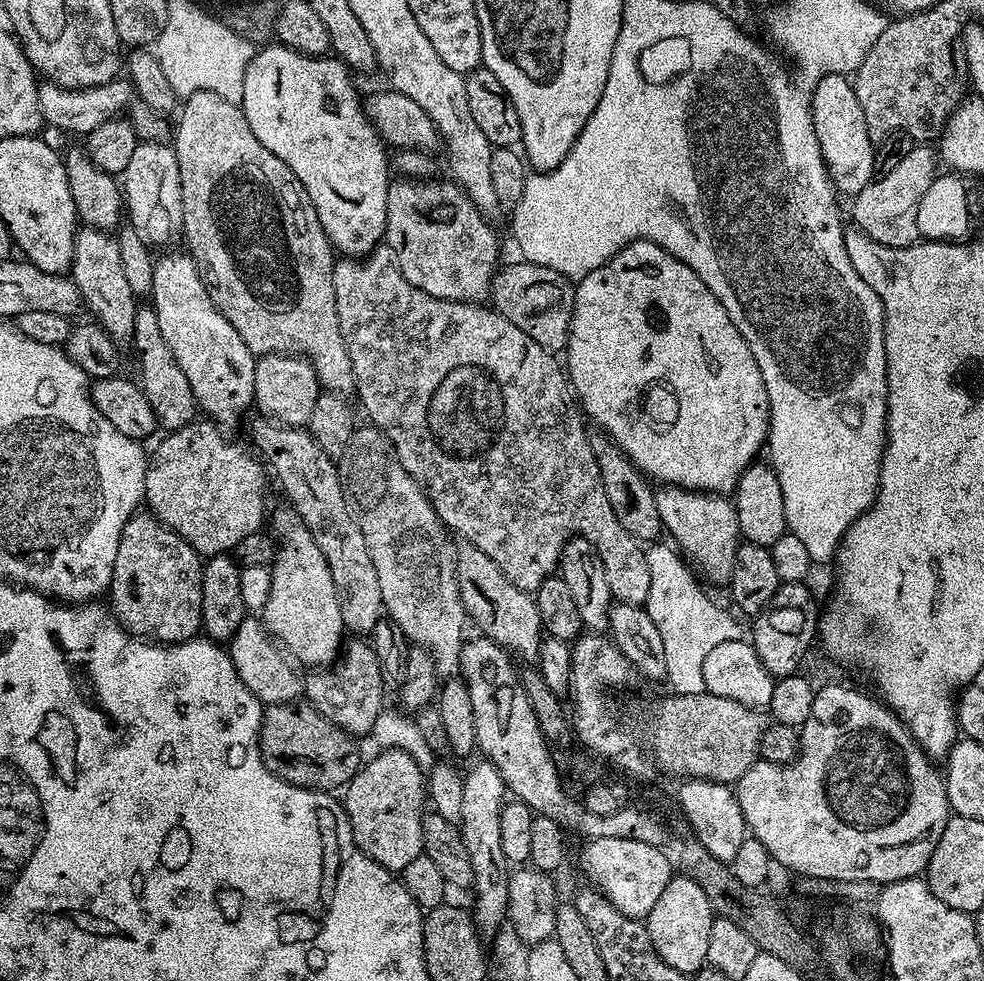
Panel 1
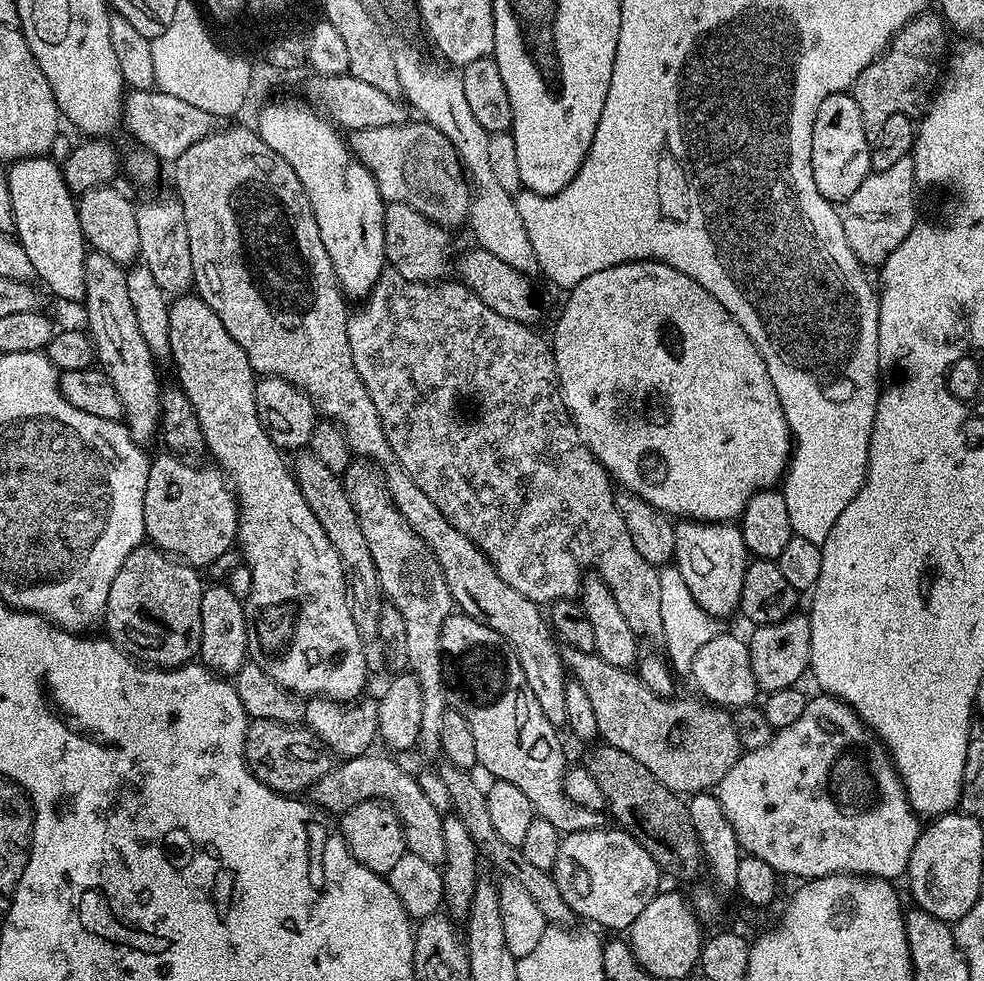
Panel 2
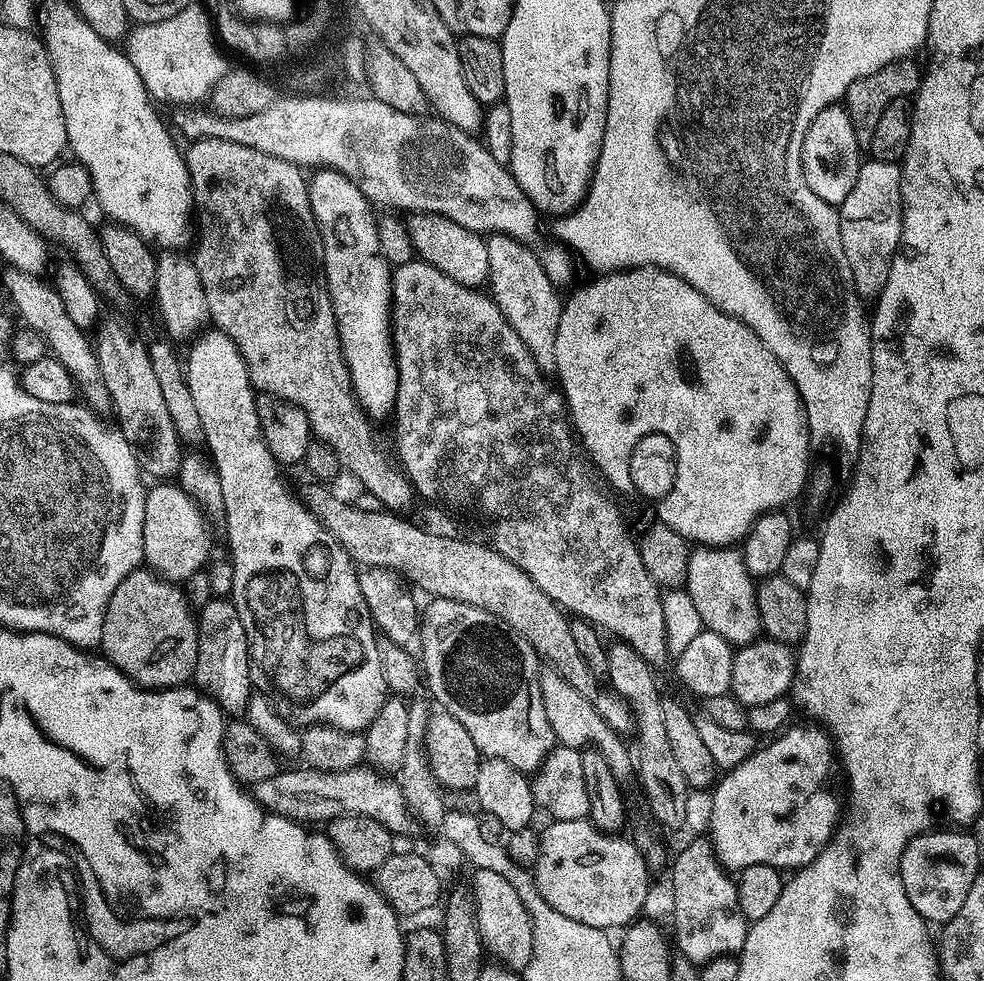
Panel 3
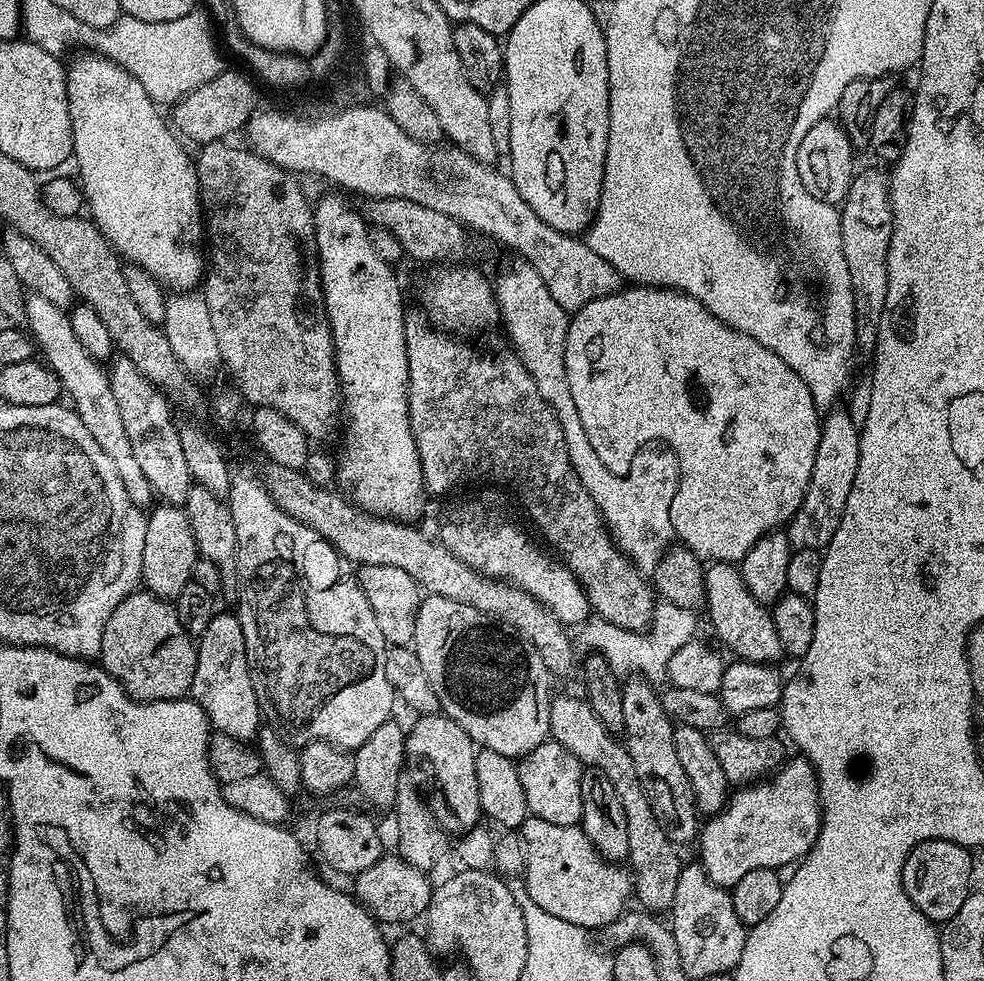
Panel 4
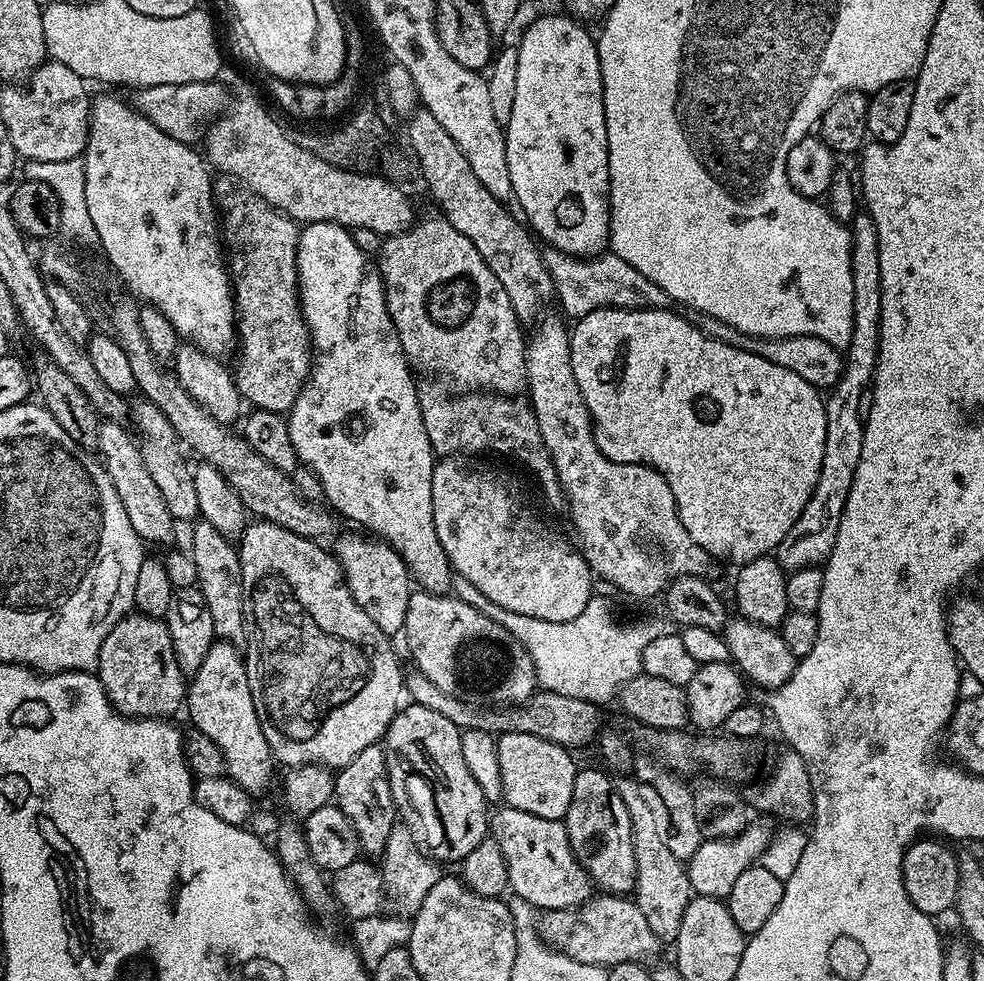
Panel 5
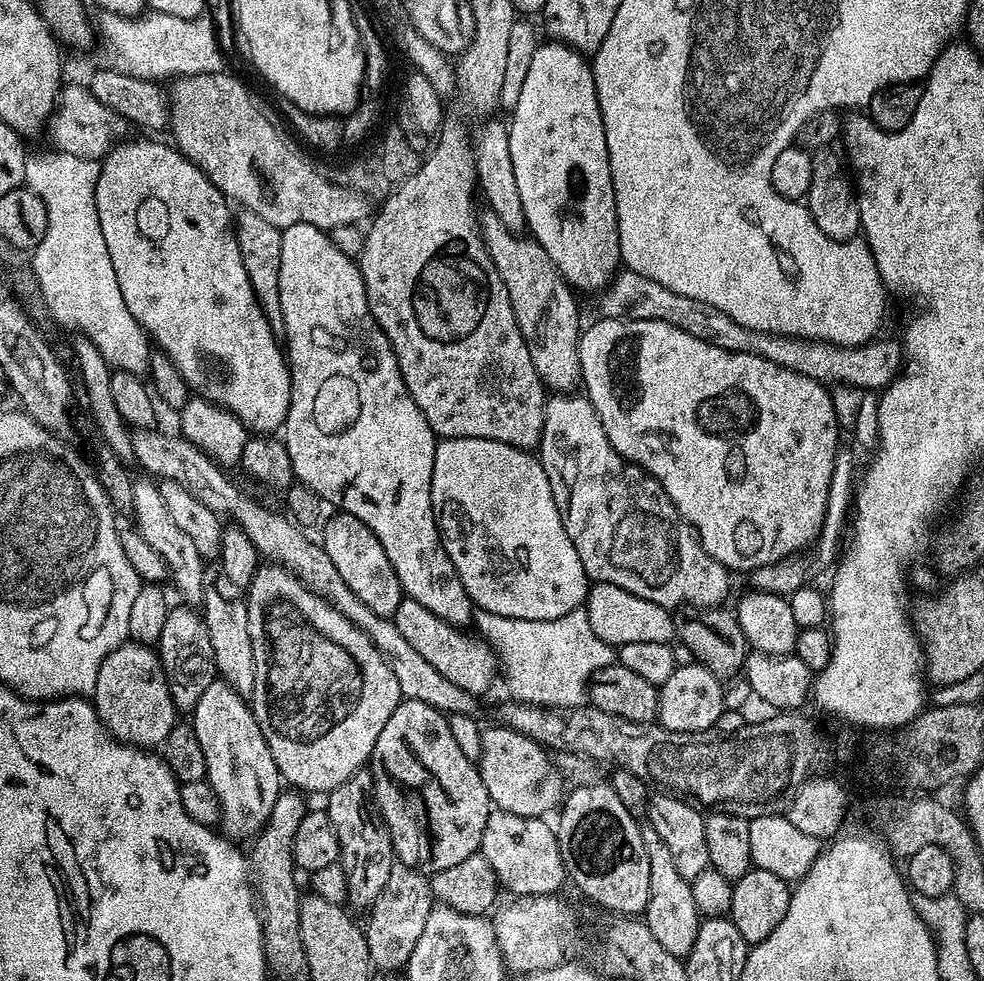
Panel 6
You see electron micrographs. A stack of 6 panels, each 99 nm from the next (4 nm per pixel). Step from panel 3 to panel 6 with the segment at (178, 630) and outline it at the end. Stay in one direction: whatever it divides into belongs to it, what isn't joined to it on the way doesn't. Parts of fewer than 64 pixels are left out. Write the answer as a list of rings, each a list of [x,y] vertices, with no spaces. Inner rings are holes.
[[[119,644],[104,659],[102,666],[98,666],[96,688],[90,700],[95,704],[105,730],[120,743],[134,748],[152,750],[163,745],[166,734],[170,734],[178,722],[178,710],[174,706],[174,698],[170,698],[170,686],[166,686],[159,651],[146,644]]]

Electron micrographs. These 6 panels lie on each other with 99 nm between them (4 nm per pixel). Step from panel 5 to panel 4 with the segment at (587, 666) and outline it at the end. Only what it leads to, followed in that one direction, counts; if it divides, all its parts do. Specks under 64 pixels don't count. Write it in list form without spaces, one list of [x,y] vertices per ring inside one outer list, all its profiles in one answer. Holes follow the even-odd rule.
[[[657,599],[652,609],[650,621],[652,633],[649,636],[644,630],[615,628],[608,620],[592,618],[582,628],[585,649],[603,654],[617,676],[621,678],[635,674],[649,682],[657,682],[656,680],[660,679],[663,681],[668,671],[670,654],[674,654],[674,650],[678,650],[697,635],[696,615],[693,609],[674,606],[674,602]]]

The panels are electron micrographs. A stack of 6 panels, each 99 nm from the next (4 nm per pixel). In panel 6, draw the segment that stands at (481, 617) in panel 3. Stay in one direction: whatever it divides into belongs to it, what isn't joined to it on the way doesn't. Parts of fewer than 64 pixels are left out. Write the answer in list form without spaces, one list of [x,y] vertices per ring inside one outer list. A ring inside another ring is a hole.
[[[407,598],[398,606],[394,621],[402,637],[406,638],[438,673],[460,686],[462,690],[483,694],[482,692],[498,680],[496,652],[491,644],[479,635],[471,631],[468,633],[463,627],[438,618],[438,614],[430,614],[426,606]]]

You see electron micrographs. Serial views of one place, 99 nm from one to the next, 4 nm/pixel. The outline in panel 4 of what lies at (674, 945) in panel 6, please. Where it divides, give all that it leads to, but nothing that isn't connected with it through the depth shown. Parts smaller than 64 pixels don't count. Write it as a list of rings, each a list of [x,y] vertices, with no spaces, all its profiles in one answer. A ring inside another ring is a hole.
[[[576,696],[551,697],[548,723],[551,739],[570,750],[584,768],[602,770],[602,774],[610,778],[614,794],[618,794],[618,802],[622,802],[622,814],[626,814],[626,834],[630,834],[627,863],[635,899],[640,899],[641,909],[653,914],[667,913],[674,902],[674,890],[678,890],[682,867],[682,859],[676,853],[679,852],[677,845],[668,840],[662,826],[658,826],[658,818],[654,818],[646,790],[642,790],[642,782],[638,782],[638,770],[634,770],[634,758],[630,758],[627,747],[602,726],[587,700]]]

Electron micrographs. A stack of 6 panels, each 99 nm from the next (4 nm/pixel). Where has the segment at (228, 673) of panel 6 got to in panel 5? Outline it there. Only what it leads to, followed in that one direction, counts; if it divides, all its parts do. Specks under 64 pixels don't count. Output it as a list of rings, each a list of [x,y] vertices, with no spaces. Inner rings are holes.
[[[206,520],[193,523],[192,548],[190,554],[194,558],[194,566],[198,566],[197,585],[202,597],[206,600],[206,607],[210,610],[210,619],[214,621],[214,630],[217,637],[227,640],[229,644],[243,645],[246,640],[246,625],[244,623],[244,591],[242,590],[242,562],[237,545],[218,534],[218,530]]]

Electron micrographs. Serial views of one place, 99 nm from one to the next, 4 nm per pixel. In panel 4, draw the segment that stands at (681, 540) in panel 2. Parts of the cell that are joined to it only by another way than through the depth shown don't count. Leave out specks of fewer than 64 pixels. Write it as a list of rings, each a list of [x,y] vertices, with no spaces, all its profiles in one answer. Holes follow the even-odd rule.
[[[712,562],[705,567],[703,607],[708,608],[708,620],[717,638],[733,652],[731,655],[735,659],[775,665],[776,659],[784,656],[771,611],[757,602],[750,590],[746,590],[746,582],[742,582],[742,574],[735,563]]]

